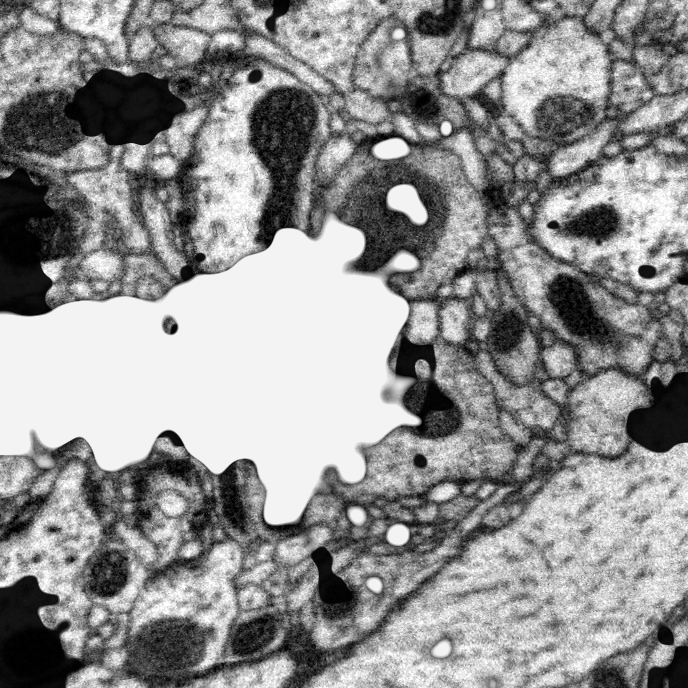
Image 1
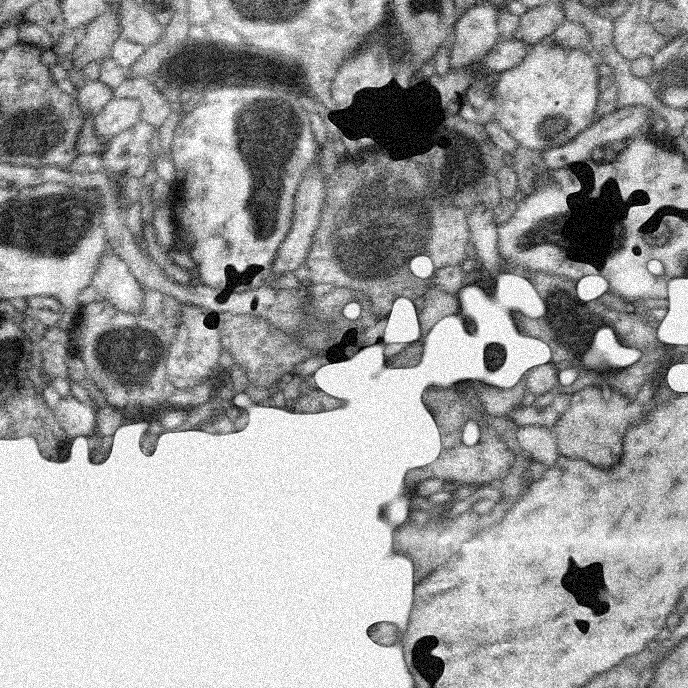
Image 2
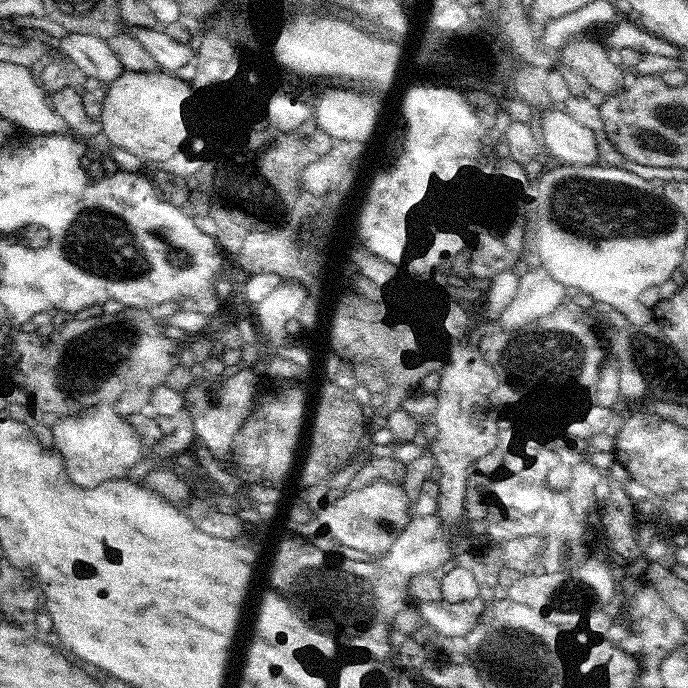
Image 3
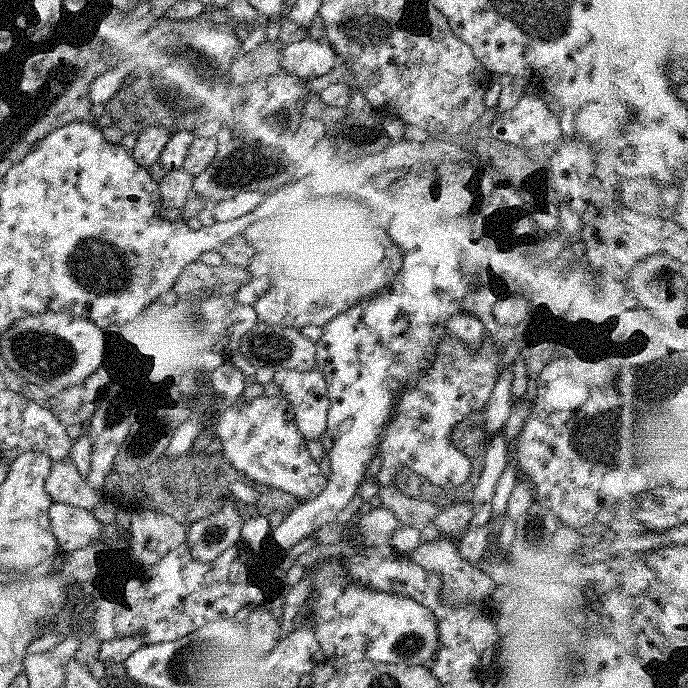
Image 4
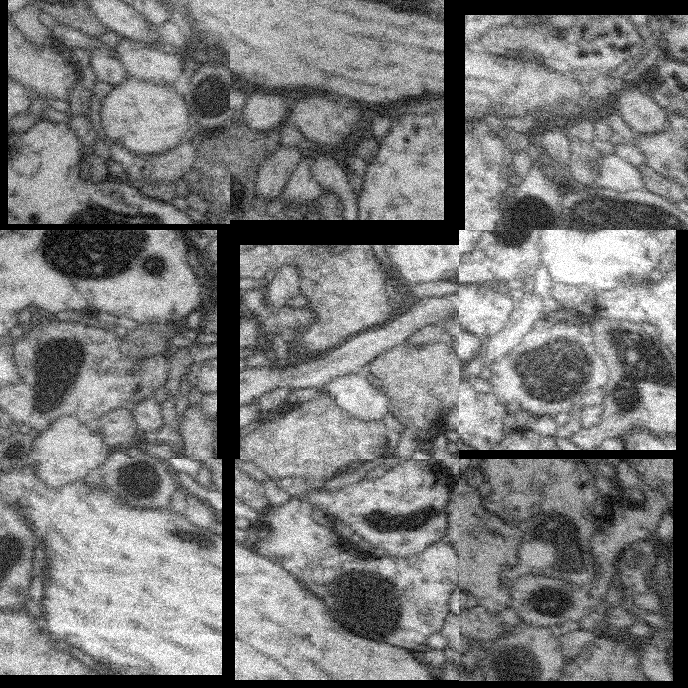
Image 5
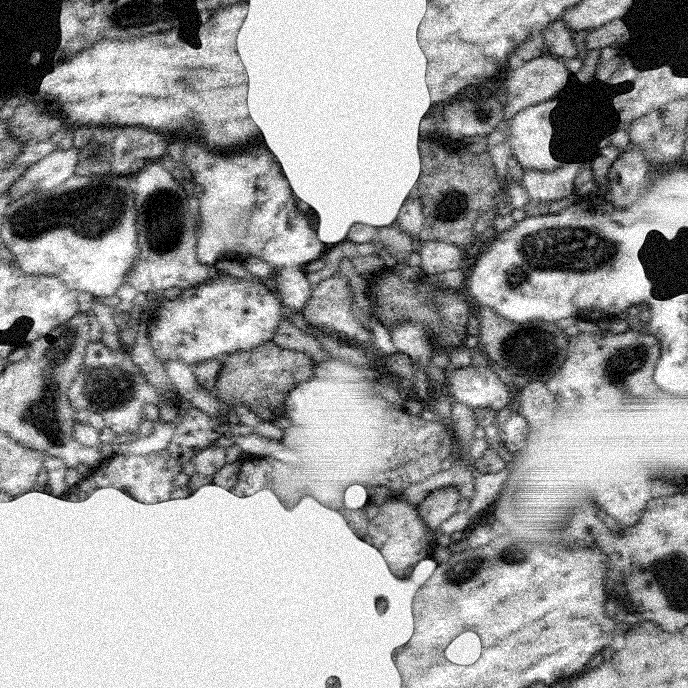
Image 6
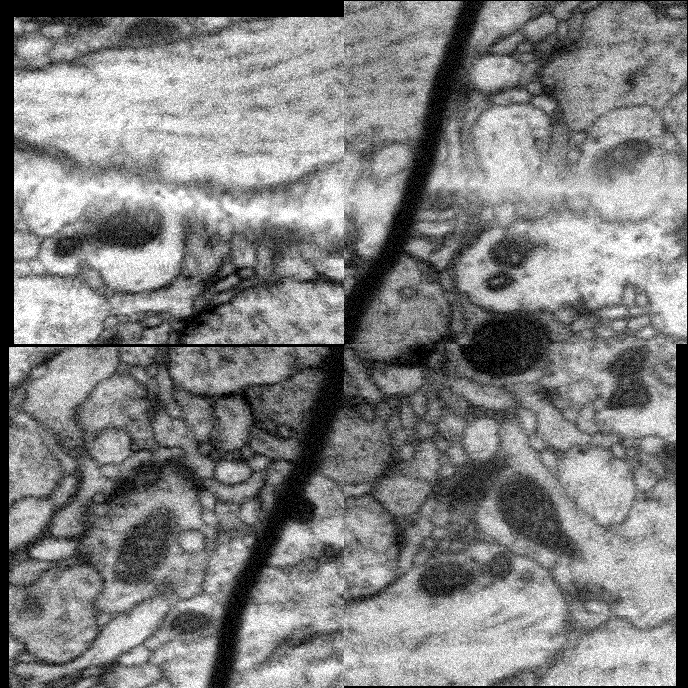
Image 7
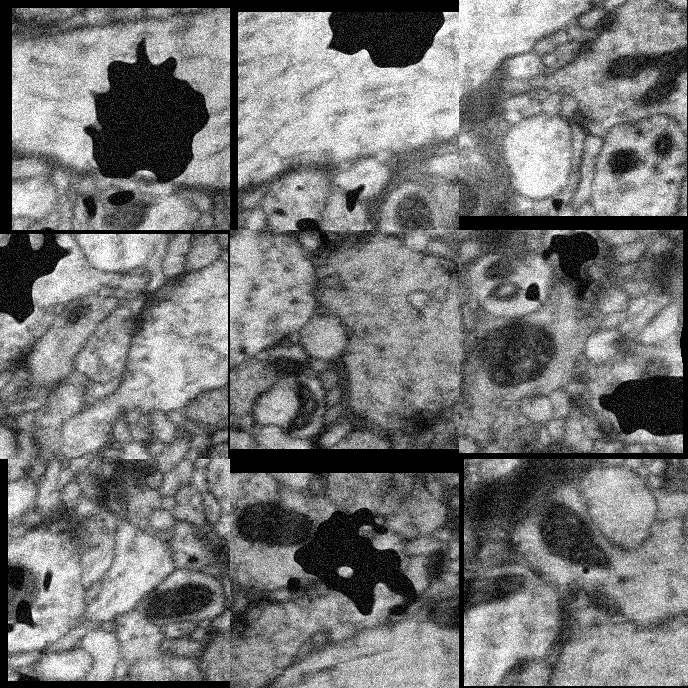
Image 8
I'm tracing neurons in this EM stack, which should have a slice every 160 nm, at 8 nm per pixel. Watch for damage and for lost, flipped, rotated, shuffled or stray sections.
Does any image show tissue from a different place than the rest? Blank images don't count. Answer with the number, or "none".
4

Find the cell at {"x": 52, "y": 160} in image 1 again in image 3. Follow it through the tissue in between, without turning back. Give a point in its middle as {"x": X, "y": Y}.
{"x": 655, "y": 125}

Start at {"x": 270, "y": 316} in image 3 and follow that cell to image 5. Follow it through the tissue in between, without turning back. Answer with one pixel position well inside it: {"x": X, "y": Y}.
{"x": 285, "y": 285}

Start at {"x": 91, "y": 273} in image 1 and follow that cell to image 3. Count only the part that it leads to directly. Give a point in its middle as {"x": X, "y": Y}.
{"x": 537, "y": 294}

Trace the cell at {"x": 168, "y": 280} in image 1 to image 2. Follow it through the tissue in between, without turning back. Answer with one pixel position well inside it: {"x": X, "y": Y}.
{"x": 126, "y": 355}

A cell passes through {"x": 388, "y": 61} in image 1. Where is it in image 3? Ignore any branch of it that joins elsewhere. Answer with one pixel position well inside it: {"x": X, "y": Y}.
{"x": 344, "y": 114}

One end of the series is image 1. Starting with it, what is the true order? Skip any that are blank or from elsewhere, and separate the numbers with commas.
1, 2, 3, 5, 6, 7, 8

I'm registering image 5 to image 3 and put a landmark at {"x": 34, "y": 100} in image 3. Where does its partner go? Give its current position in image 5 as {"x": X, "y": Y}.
{"x": 30, "y": 91}

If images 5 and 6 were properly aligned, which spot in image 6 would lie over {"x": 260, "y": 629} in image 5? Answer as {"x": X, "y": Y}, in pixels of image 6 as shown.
{"x": 432, "y": 638}

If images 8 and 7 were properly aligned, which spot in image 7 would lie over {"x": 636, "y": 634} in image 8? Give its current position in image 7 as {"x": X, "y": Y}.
{"x": 616, "y": 631}

